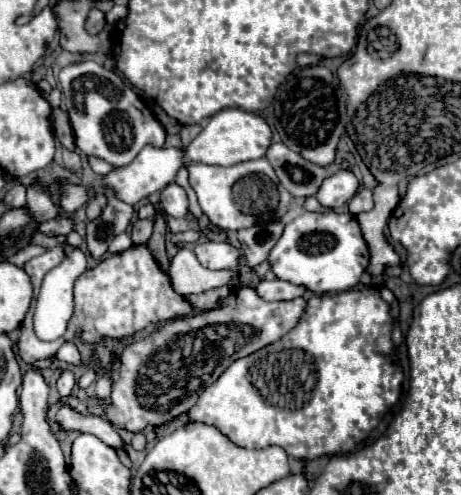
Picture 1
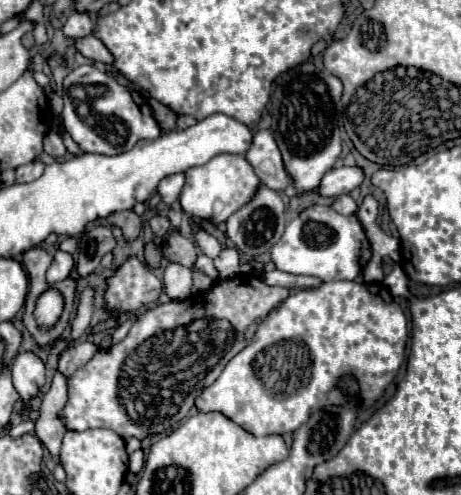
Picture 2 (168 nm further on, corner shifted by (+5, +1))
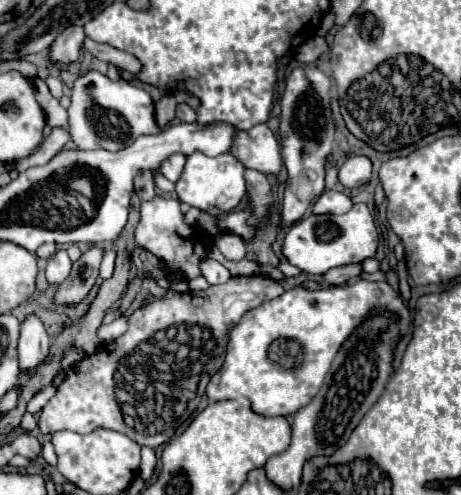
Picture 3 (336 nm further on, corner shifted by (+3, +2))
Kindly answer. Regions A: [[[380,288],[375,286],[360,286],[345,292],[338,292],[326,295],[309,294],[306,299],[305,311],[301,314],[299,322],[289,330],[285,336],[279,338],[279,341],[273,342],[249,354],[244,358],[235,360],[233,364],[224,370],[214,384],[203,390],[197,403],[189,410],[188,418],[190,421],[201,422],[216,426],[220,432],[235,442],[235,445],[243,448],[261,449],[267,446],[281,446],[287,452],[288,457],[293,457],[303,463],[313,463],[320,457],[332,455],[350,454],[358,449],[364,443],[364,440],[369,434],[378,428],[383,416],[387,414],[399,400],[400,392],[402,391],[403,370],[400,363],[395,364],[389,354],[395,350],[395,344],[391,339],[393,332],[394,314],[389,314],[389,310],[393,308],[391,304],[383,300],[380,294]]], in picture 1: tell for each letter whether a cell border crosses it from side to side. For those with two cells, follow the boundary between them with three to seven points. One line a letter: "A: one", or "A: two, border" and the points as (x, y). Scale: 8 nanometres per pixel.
A: one

